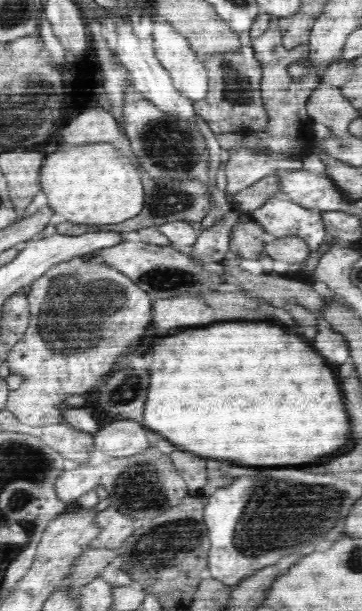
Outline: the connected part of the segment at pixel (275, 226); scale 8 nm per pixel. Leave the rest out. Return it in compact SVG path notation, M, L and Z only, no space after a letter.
M281 196L272 197L261 208L252 211L250 217L277 239L289 235L303 238L309 253L318 251L329 237L321 212L306 209Z

